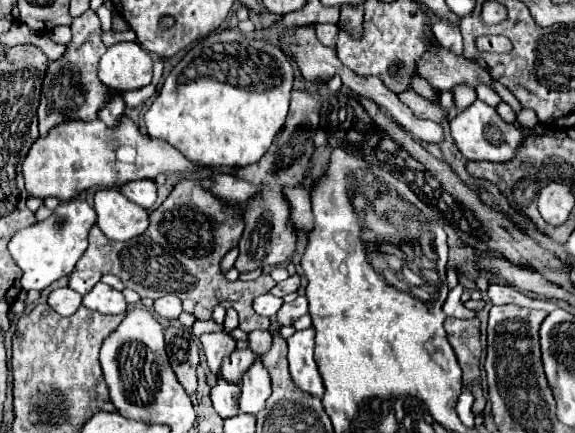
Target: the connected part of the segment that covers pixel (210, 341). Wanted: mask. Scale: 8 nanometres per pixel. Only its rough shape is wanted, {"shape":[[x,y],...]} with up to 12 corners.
{"shape":[[226,332],[202,334],[208,368],[218,374],[236,342]]}

